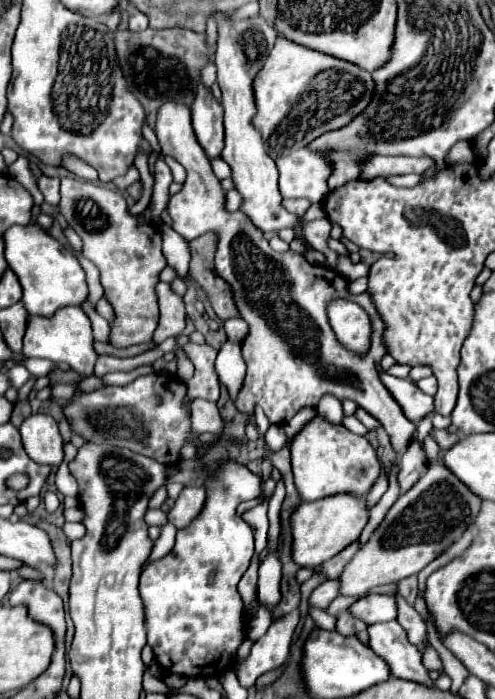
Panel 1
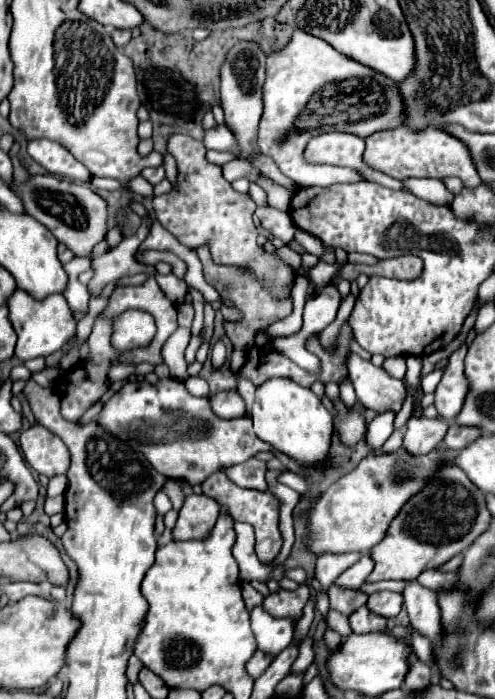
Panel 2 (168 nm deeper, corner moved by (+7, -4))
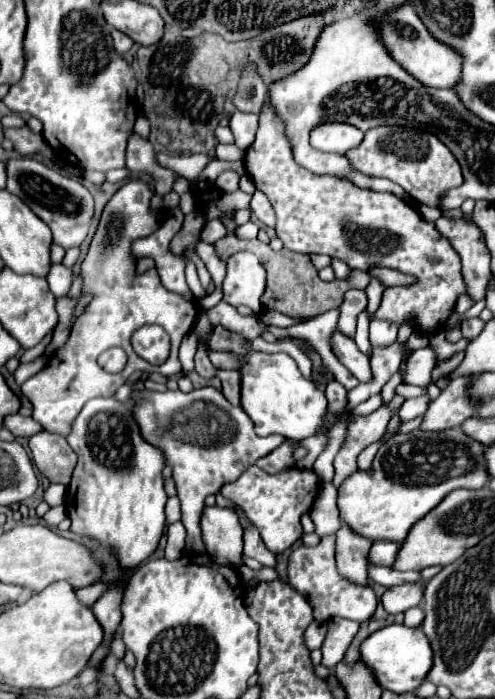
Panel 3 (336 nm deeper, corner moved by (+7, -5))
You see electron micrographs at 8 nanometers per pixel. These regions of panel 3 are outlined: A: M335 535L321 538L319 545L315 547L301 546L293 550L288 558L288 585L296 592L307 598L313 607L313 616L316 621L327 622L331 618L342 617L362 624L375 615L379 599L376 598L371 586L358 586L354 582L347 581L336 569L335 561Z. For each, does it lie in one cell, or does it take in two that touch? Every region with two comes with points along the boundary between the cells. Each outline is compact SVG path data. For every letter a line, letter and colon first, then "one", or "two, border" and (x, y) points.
A: one

